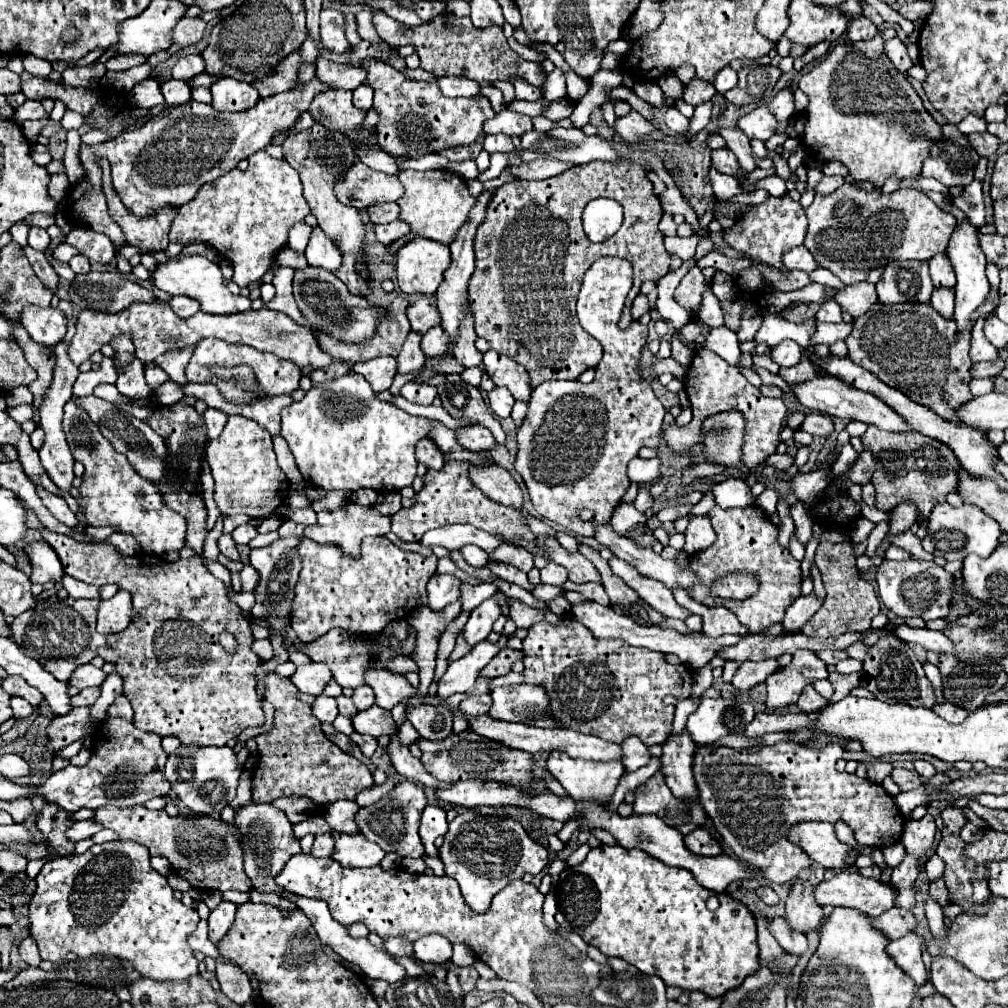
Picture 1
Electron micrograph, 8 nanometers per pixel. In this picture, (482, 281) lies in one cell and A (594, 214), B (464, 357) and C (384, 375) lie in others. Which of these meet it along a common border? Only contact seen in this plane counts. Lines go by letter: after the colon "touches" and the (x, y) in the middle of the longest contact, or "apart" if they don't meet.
A: touches (614, 232)
B: touches (473, 320)
C: apart

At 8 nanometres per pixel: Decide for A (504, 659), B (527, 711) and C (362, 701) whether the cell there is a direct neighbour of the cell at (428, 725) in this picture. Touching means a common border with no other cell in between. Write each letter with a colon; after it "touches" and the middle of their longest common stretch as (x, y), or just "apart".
A: apart
B: apart
C: apart

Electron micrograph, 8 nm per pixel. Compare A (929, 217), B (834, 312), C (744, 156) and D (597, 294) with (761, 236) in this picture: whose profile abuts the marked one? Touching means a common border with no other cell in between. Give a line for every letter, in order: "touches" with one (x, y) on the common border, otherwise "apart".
A: touches (806, 226)
B: apart
C: apart
D: apart

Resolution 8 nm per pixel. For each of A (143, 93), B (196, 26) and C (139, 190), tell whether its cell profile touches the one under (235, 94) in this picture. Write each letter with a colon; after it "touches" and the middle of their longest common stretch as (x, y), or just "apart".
A: apart
B: apart
C: touches (233, 111)

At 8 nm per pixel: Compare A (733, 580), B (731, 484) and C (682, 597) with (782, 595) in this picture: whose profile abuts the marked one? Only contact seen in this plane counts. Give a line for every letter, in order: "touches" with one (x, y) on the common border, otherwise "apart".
A: touches (734, 598)
B: touches (733, 507)
C: touches (721, 606)

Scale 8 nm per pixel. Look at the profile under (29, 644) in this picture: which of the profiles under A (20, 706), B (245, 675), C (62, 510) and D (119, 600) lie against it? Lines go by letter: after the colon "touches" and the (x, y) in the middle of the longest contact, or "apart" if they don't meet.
A: apart
B: touches (105, 645)
C: apart
D: touches (96, 615)

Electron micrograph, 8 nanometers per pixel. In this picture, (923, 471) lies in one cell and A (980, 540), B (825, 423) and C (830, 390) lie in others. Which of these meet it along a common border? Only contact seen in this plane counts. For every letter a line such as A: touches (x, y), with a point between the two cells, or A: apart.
A: touches (930, 512)
B: apart
C: touches (888, 431)

